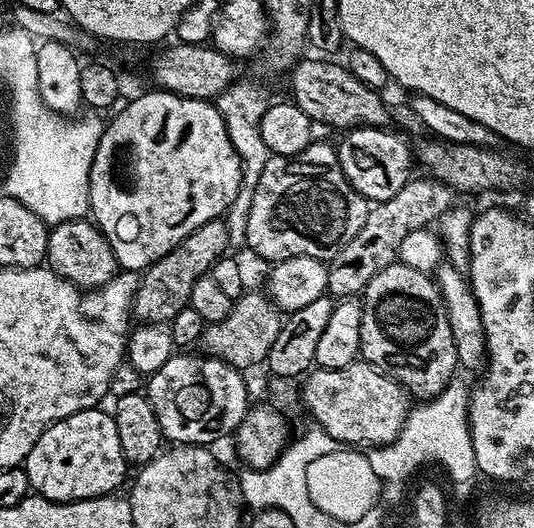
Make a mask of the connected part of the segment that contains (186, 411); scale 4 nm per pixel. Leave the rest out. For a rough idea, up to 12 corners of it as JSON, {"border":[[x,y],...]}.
{"border":[[178,352],[148,378],[166,442],[212,446],[251,408],[217,357]]}

